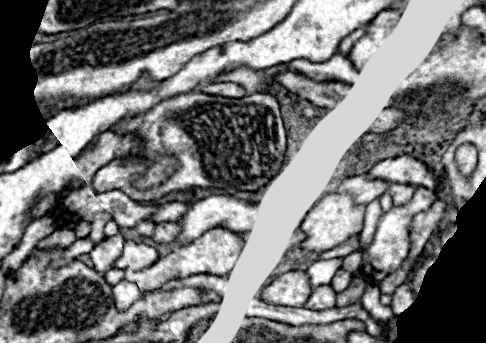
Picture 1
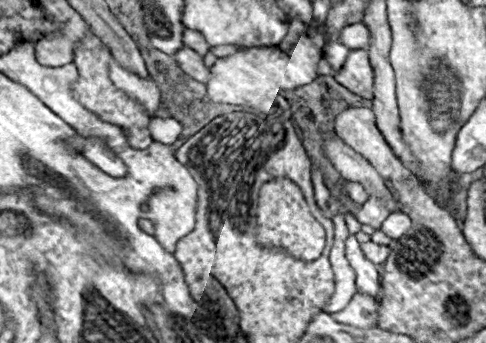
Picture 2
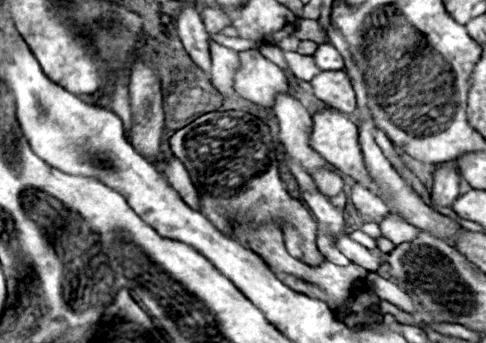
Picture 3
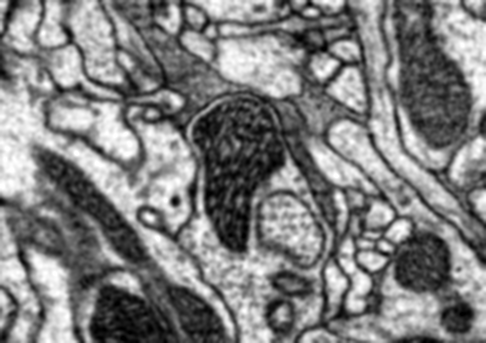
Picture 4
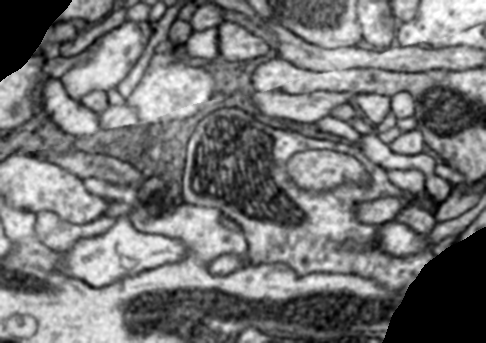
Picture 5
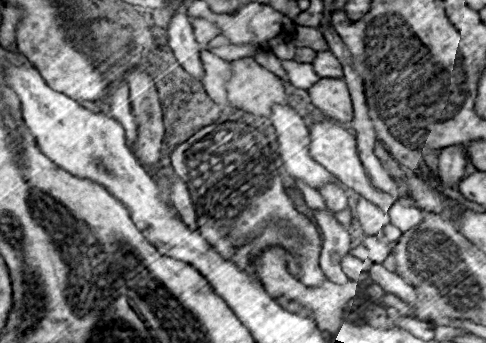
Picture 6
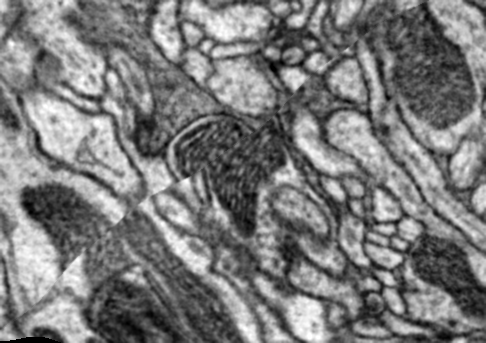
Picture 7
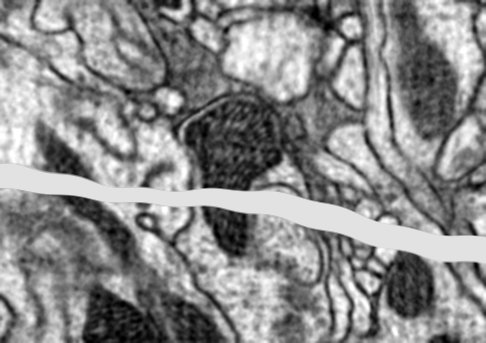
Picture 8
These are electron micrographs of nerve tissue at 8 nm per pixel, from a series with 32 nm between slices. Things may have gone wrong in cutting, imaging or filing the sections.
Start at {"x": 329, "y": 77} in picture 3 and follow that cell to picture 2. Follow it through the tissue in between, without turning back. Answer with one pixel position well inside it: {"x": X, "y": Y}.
{"x": 357, "y": 74}

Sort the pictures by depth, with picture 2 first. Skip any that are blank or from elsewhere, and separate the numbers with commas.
2, 8, 4, 5, 7, 1, 6, 3

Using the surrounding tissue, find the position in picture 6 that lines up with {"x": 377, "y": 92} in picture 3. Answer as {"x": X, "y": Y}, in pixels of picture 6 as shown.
{"x": 376, "y": 103}

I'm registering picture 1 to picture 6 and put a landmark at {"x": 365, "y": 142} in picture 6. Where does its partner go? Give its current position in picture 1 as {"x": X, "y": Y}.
{"x": 214, "y": 283}

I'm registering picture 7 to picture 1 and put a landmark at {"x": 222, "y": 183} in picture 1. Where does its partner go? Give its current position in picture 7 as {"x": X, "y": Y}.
{"x": 281, "y": 147}

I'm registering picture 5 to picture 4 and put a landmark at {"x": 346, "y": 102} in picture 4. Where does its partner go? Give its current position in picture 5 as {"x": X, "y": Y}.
{"x": 249, "y": 54}

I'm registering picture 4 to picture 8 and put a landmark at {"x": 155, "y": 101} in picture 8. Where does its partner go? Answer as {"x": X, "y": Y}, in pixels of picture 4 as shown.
{"x": 158, "y": 102}

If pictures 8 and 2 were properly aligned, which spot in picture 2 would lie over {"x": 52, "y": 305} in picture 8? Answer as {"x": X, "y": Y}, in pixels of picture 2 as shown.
{"x": 47, "y": 308}

